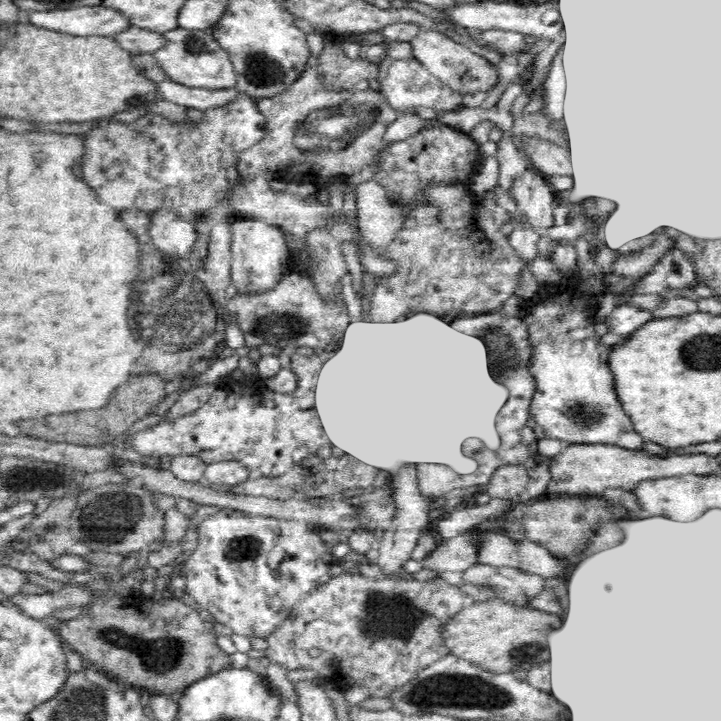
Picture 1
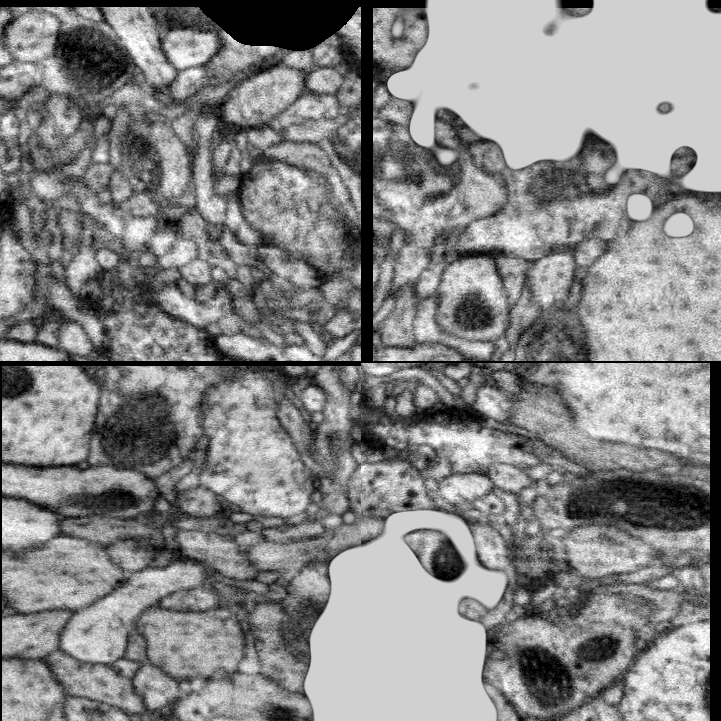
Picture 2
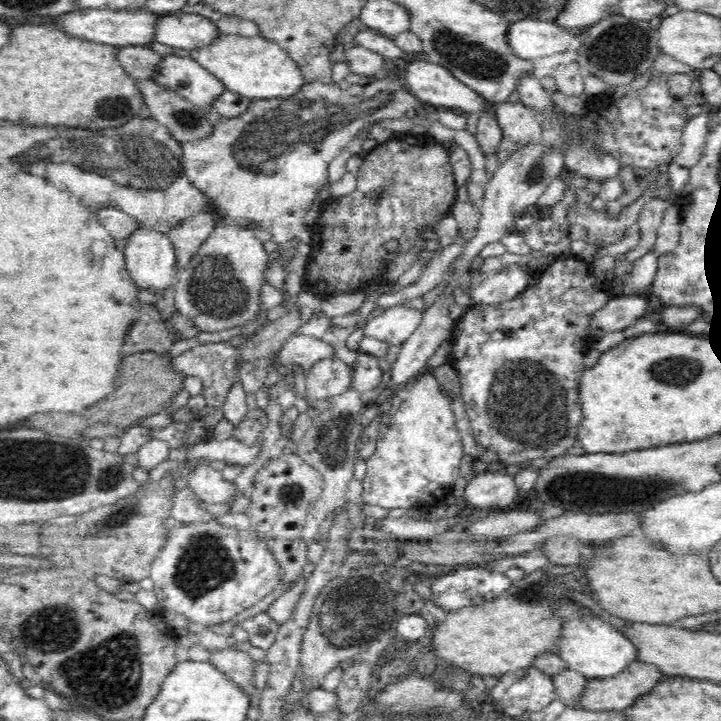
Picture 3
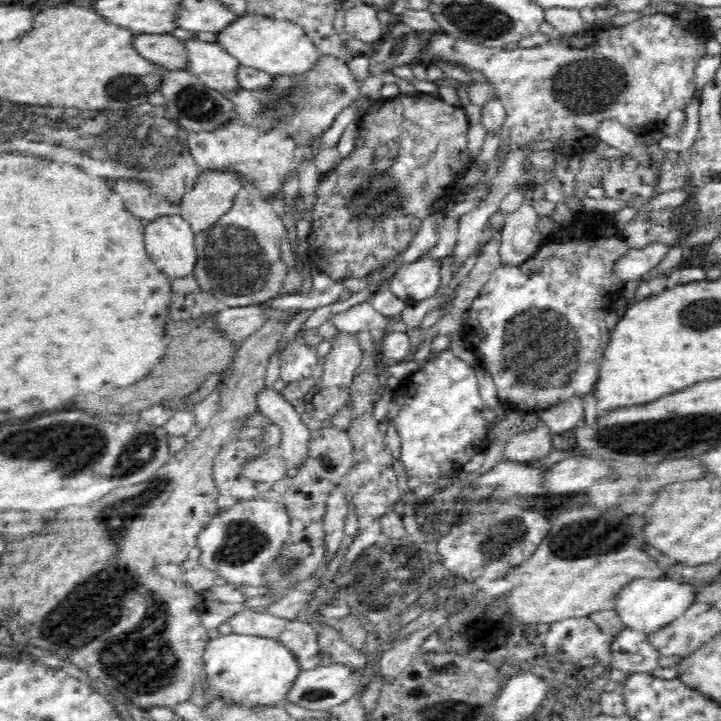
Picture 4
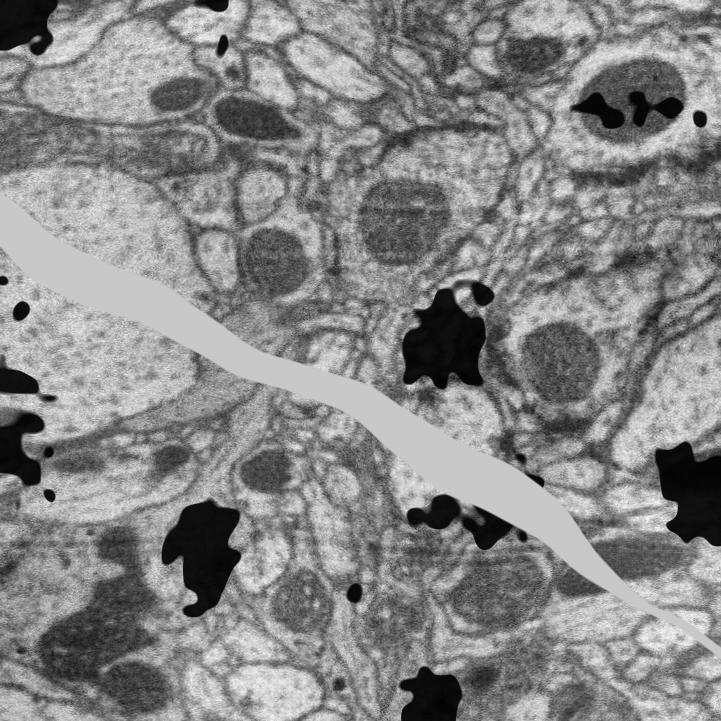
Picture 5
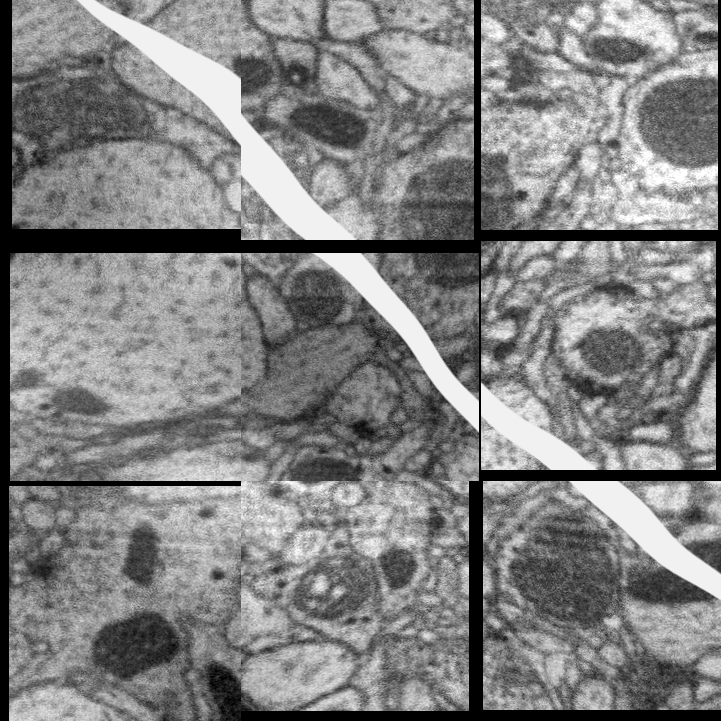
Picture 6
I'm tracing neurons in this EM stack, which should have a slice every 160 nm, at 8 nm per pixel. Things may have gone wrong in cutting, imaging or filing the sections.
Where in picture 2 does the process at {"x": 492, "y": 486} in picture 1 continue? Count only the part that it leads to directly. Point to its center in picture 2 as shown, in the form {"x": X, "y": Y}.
{"x": 197, "y": 502}

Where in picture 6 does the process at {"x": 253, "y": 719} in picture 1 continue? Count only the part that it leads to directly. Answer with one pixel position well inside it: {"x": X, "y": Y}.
{"x": 285, "y": 678}

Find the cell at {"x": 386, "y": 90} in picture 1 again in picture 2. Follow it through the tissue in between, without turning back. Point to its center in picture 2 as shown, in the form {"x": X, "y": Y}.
{"x": 310, "y": 106}

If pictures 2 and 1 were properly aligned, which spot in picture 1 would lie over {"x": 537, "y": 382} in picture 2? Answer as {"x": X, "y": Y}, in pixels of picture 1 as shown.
{"x": 168, "y": 353}

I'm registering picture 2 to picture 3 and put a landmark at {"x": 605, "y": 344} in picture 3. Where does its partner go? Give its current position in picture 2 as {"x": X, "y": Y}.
{"x": 68, "y": 355}

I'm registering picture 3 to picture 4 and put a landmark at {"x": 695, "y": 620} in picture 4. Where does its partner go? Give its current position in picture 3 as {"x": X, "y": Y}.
{"x": 656, "y": 674}

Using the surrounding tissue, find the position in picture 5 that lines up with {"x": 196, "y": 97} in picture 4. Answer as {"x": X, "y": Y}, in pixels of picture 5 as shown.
{"x": 234, "y": 104}

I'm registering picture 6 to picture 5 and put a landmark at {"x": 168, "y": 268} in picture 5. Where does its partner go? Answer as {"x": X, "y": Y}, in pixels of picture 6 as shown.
{"x": 221, "y": 300}

